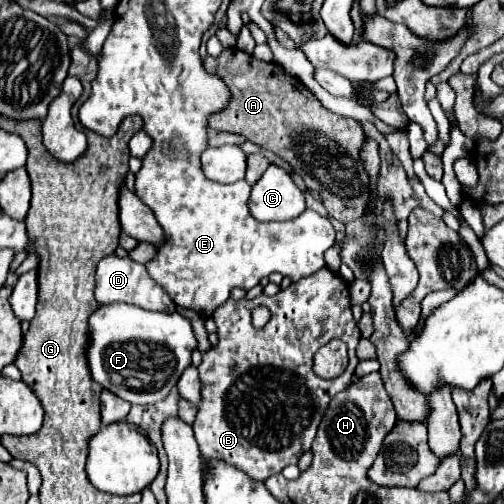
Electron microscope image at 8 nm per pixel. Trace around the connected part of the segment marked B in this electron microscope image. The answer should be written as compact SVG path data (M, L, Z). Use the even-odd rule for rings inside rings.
M324 267L314 275L292 283L274 297L262 293L252 301L230 299L226 301L226 305L220 305L214 311L212 319L218 327L218 345L202 355L202 363L198 367L202 381L202 403L192 425L194 437L198 441L202 457L226 461L228 465L242 469L254 481L266 481L270 475L280 473L286 465L298 463L298 457L310 449L330 401L342 389L348 389L352 385L352 377L358 365L356 347L362 335L358 333L358 323L352 317L350 287L338 273ZM260 305L268 307L272 317L262 329L256 329L250 315L252 309ZM330 339L342 339L348 345L350 367L338 379L320 379L312 371L312 359L314 353Z

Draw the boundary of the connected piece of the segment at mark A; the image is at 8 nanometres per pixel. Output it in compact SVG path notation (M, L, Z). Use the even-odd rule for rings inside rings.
M236 47L224 49L220 57L208 55L204 69L218 75L230 89L226 109L212 113L208 127L244 135L252 143L282 157L304 179L306 187L322 197L322 205L332 219L348 223L366 213L370 203L370 177L366 177L360 159L362 141L366 139L360 121L324 109L298 77L288 75L278 63L258 61ZM332 143L336 145L336 153L330 149ZM344 161L354 165L348 167Z

